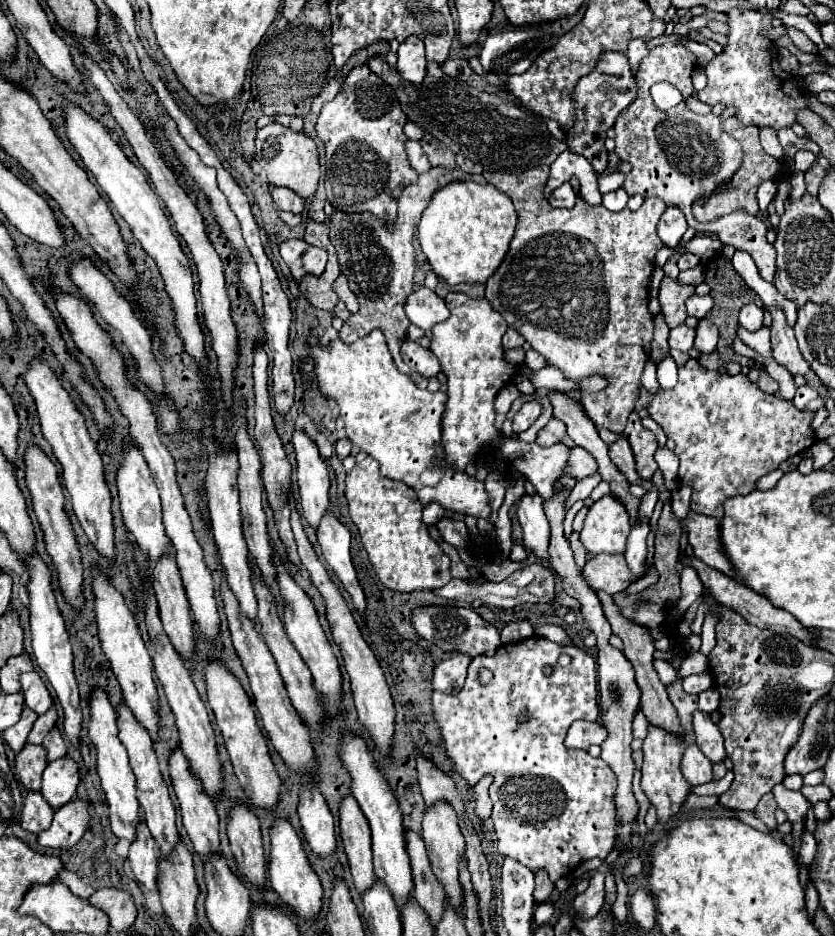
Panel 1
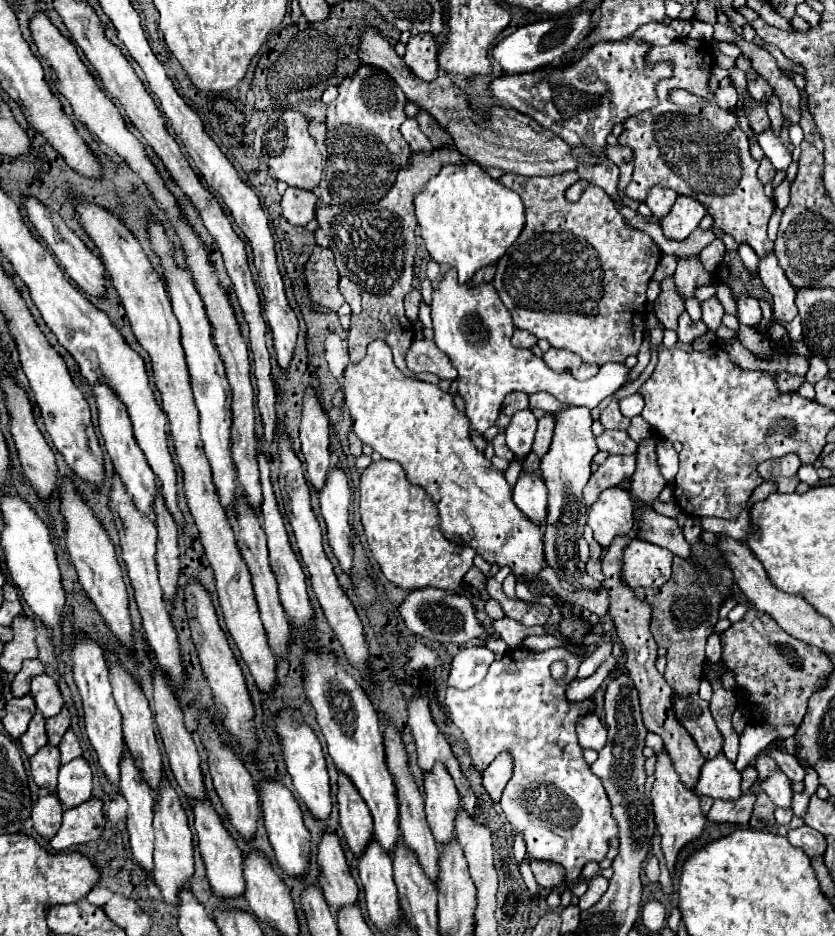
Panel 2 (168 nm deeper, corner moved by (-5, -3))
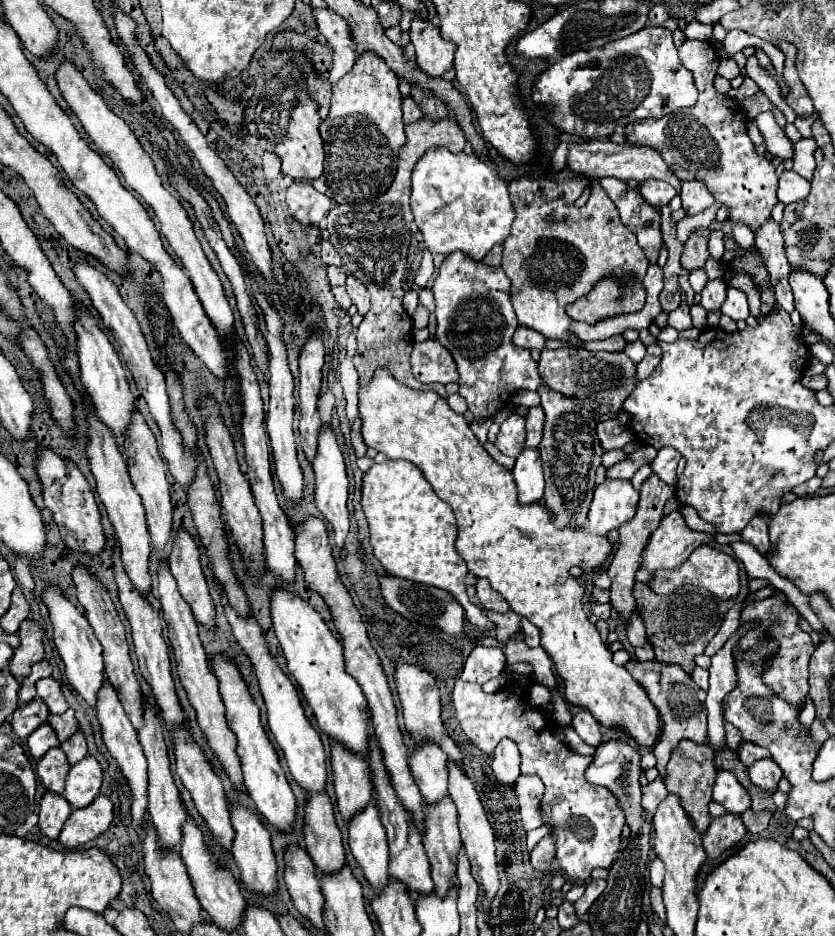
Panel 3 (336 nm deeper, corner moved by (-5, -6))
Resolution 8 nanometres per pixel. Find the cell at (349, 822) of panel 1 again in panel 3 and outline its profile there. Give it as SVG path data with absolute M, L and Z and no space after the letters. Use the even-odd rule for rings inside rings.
M332 743L330 759L334 789L338 797L338 811L344 823L350 823L356 813L360 813L366 805L372 803L370 769L360 755L346 751L344 747L340 747L340 743Z

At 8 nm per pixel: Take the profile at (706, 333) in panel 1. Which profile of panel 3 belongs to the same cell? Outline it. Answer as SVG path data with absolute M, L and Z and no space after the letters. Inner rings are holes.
M722 279L708 281L704 291L700 293L702 295L700 305L706 311L720 311L720 303L724 303L724 299L726 299L726 289L728 289L728 285Z

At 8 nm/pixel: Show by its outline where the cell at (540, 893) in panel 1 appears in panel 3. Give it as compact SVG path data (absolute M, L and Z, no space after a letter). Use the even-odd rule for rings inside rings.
M546 835L530 853L530 865L536 871L548 873L552 869L552 863L554 863L554 837Z

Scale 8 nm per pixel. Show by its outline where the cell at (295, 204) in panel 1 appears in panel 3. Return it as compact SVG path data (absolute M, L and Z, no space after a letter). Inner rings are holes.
M294 181L288 187L286 203L292 217L302 225L318 225L330 209L330 197L318 193L308 181Z

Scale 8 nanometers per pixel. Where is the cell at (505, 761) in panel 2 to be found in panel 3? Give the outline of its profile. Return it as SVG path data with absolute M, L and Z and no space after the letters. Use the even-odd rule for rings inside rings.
M502 739L494 751L492 759L494 777L502 785L514 785L520 775L520 753L512 739Z

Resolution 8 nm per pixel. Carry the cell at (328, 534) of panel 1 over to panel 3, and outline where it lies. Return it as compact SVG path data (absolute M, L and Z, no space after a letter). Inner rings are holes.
M322 427L320 441L318 441L318 455L316 455L314 463L312 463L312 469L314 469L314 475L316 475L314 503L320 509L320 513L326 517L326 521L332 525L336 545L342 549L344 547L344 539L346 539L348 529L350 529L350 515L348 515L348 507L346 507L348 477L346 477L346 467L344 467L342 451L340 451L340 447L336 443L336 435L328 427Z

